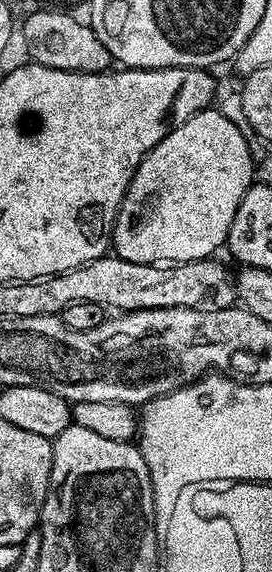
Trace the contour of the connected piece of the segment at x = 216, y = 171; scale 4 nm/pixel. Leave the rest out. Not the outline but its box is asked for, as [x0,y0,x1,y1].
[111,111,255,264]

